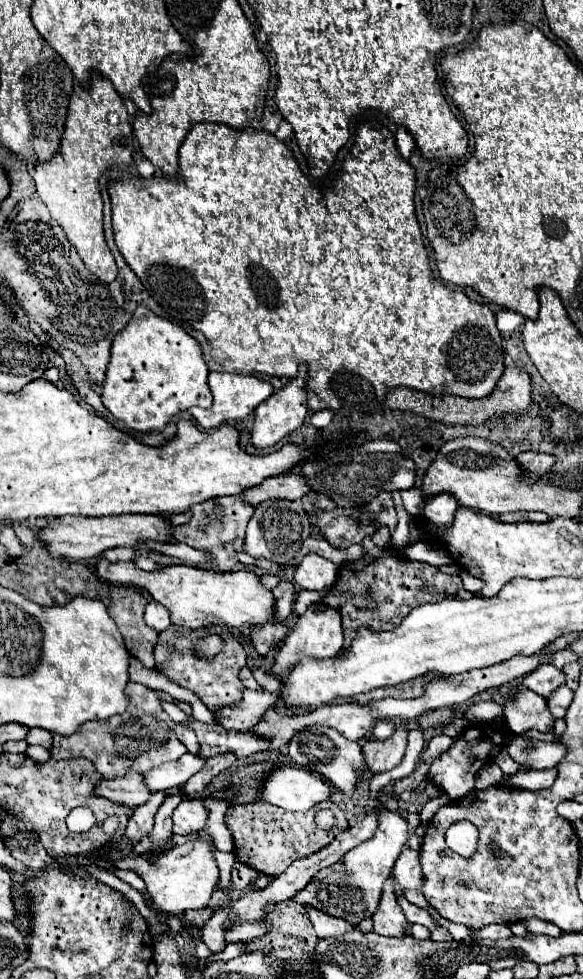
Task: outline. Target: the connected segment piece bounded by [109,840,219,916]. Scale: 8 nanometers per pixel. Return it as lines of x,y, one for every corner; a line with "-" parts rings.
197,840
197,842
189,842
189,844
183,844
183,846
175,846
173,850
165,850
165,852
159,852
151,858
147,856
121,856
119,852
113,852
109,854
109,858
113,860
113,864
121,870
133,870
137,876
141,876
145,880
145,886
147,886
147,904
153,912
157,914
163,914
163,916
179,916
183,914
185,910
199,910
199,908
205,908
209,904
209,898
219,882
219,870
217,870
217,864
215,864
215,858
211,854
211,846
203,840

